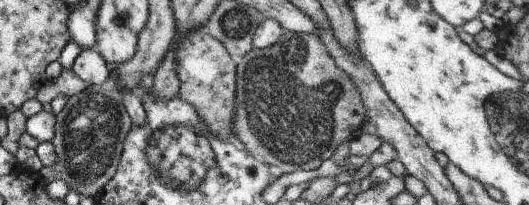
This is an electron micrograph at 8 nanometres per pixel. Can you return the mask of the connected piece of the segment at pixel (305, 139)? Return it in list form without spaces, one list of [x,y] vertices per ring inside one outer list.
[[[284,30],[278,41],[270,47],[253,47],[235,63],[233,142],[252,158],[266,163],[278,173],[318,168],[324,160],[331,158],[340,142],[354,136],[365,118],[359,93],[352,80],[336,67],[317,35]]]

